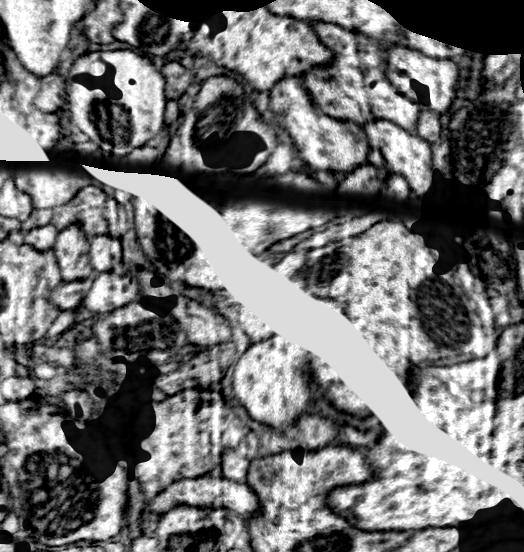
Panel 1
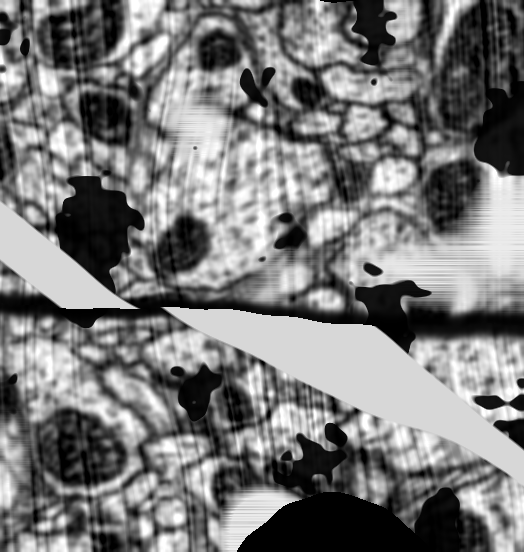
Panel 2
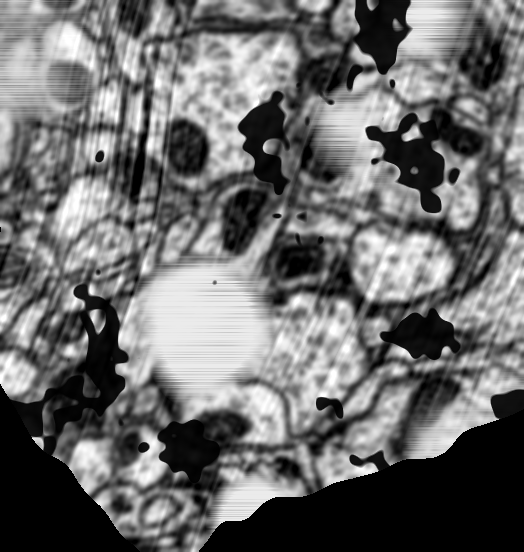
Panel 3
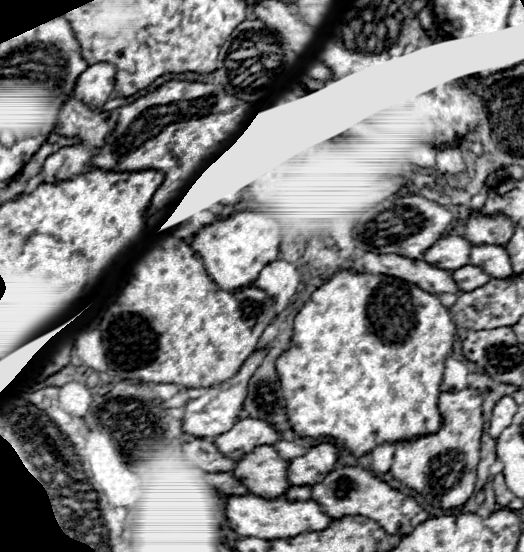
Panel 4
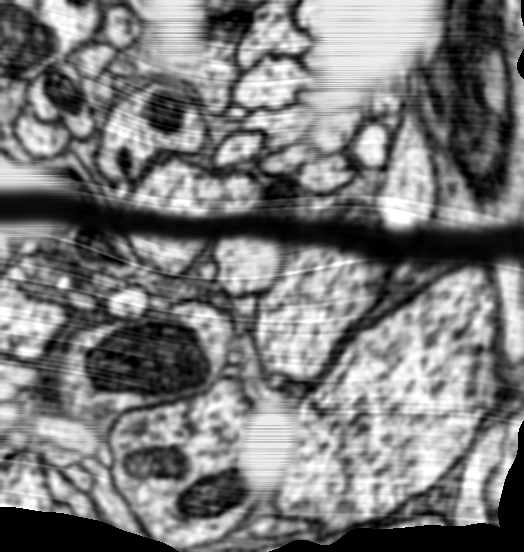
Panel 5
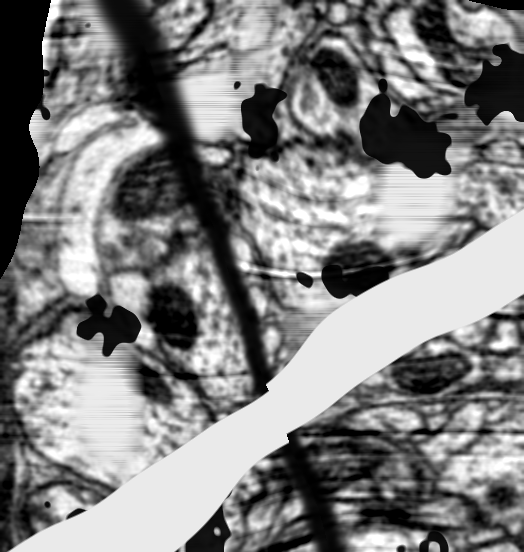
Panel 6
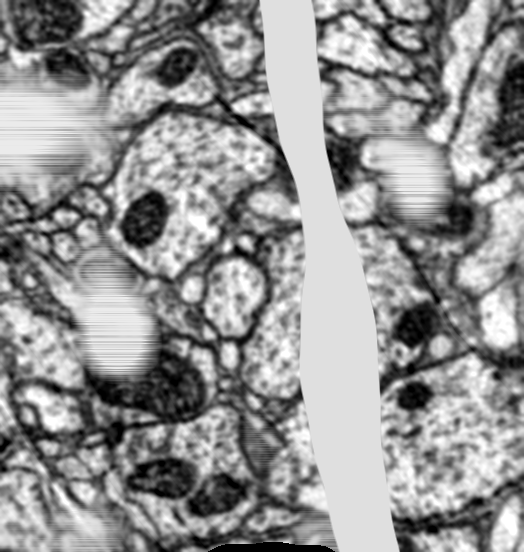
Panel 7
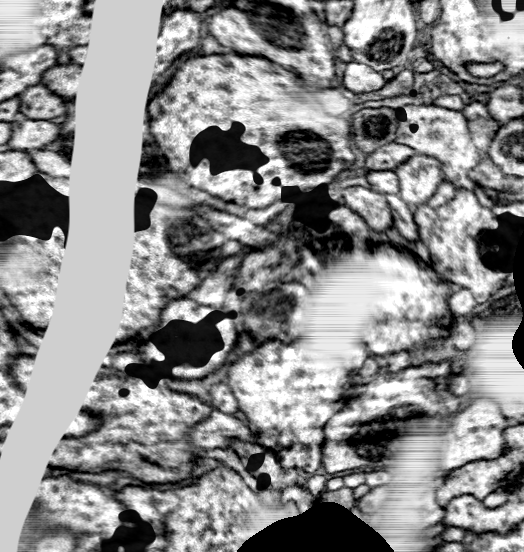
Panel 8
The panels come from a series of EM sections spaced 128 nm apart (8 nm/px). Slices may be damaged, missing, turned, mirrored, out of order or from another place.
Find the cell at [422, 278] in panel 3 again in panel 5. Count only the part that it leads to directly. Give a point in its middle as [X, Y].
[248, 256]

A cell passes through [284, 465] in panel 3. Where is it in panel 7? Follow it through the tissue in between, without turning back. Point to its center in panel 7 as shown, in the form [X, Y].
[87, 493]

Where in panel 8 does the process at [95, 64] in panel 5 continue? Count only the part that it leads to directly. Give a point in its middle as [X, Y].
[359, 79]

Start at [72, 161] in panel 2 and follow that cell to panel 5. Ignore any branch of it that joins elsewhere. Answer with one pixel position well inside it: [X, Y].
[37, 139]

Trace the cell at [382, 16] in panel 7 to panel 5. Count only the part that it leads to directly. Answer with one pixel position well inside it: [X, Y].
[272, 27]

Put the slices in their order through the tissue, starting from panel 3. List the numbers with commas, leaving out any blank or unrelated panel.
3, 8, 1, 4, 2, 6, 7, 5

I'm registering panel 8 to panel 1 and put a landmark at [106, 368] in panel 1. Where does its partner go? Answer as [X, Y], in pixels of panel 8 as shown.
[383, 310]

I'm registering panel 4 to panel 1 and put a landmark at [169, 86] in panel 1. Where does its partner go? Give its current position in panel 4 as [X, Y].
[502, 492]

